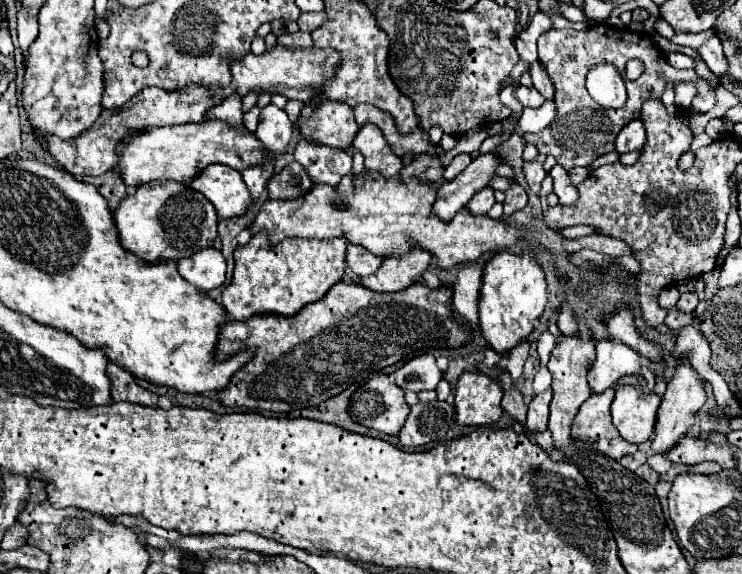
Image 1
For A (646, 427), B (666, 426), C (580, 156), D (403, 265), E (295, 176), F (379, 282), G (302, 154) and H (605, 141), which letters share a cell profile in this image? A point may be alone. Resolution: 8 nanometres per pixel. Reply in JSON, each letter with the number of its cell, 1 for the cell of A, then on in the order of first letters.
{"A":1,"B":2,"C":3,"D":4,"E":5,"F":4,"G":6,"H":3}

